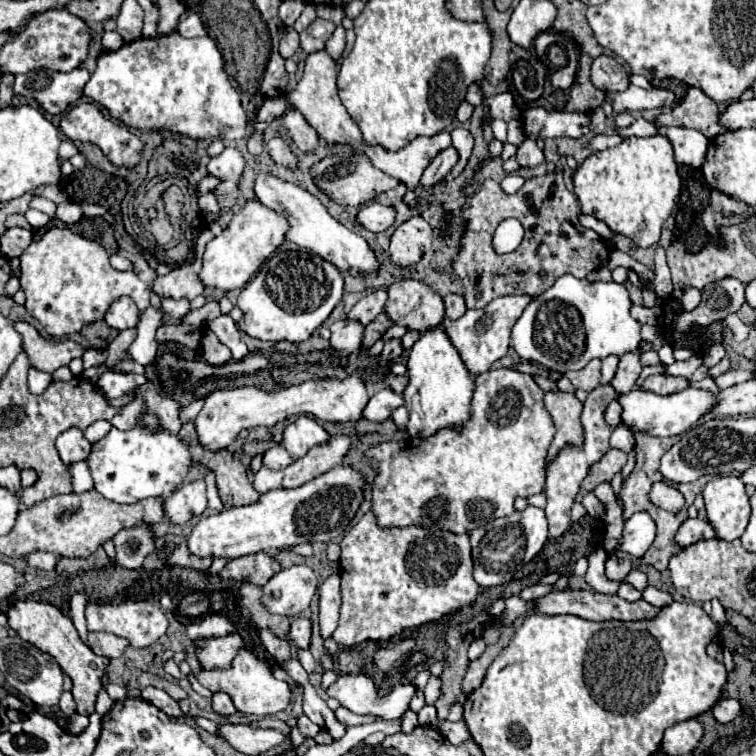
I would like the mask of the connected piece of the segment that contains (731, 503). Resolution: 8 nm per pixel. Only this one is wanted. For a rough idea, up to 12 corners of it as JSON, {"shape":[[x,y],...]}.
{"shape":[[720,476],[702,490],[716,538],[746,530],[750,502],[738,476]]}

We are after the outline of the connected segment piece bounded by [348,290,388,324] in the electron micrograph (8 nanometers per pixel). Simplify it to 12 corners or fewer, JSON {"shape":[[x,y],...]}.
{"shape":[[386,290],[366,294],[350,312],[370,324],[388,300]]}

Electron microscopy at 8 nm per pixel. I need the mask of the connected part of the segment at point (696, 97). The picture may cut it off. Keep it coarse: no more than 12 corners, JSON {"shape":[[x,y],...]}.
{"shape":[[700,88],[656,118],[664,126],[686,126],[714,138],[716,104]]}

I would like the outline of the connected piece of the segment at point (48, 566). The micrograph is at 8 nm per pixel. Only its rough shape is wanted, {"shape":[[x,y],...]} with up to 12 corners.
{"shape":[[30,552],[26,560],[40,570],[52,570],[58,558],[50,552]]}

